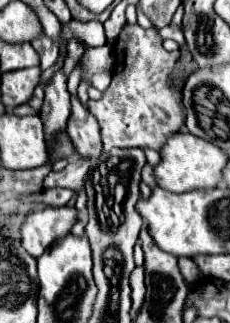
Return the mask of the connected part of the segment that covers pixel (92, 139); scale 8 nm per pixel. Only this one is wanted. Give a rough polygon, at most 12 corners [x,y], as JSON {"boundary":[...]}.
{"boundary":[[72,97],[66,131],[78,155],[102,153],[96,117]]}

